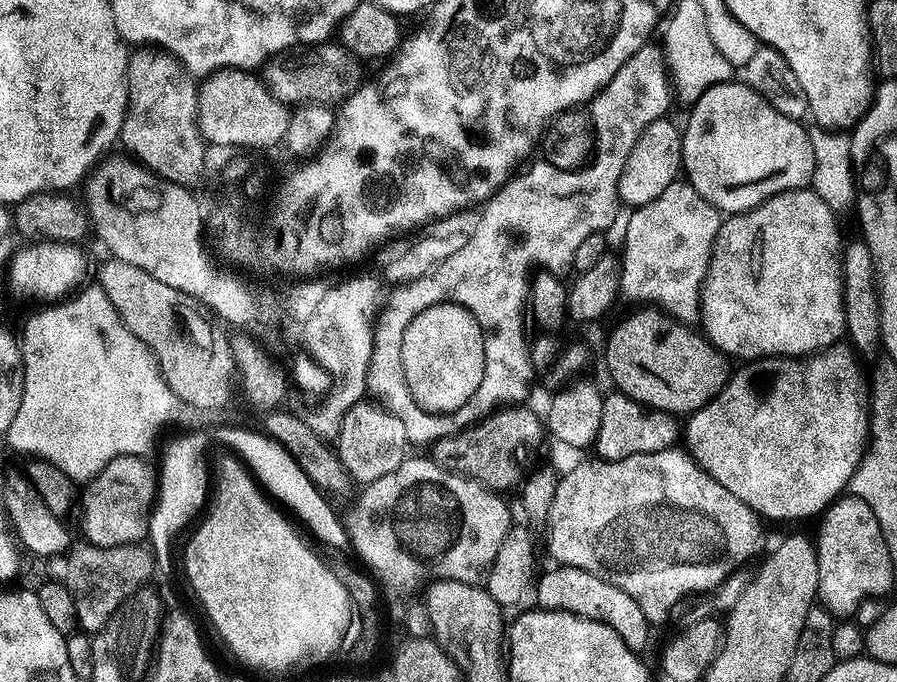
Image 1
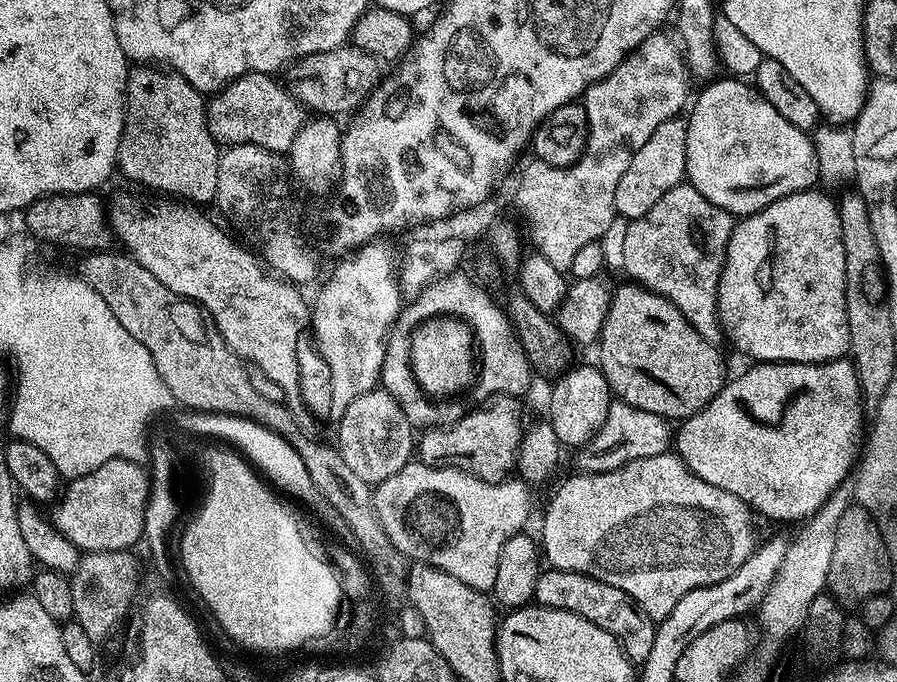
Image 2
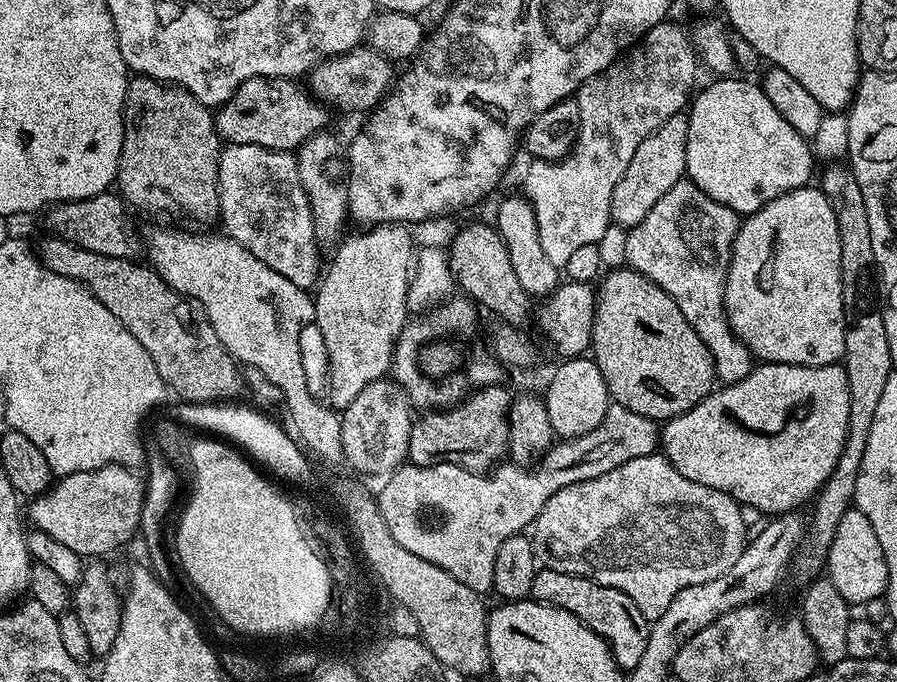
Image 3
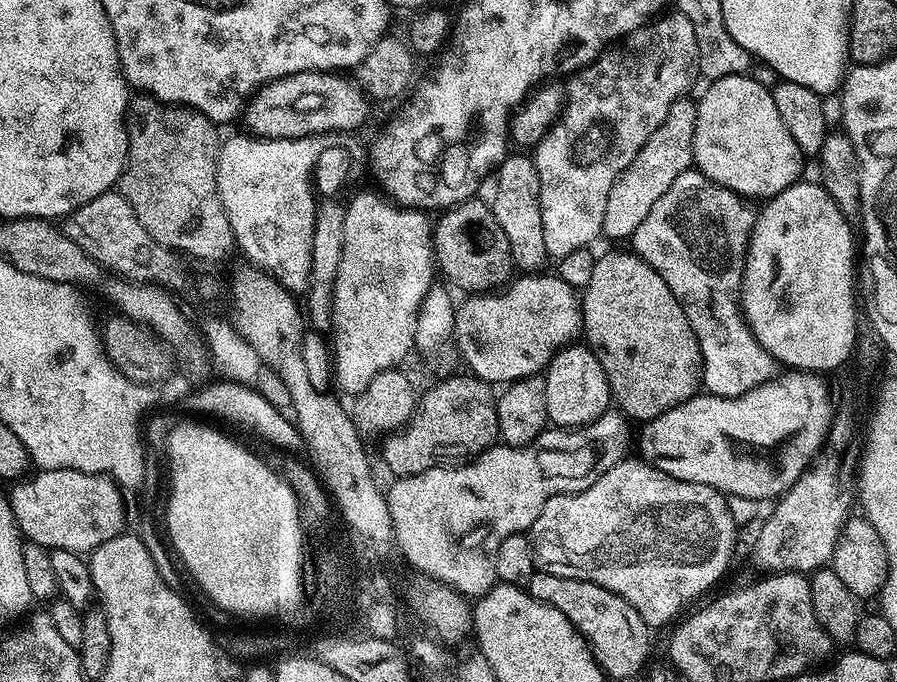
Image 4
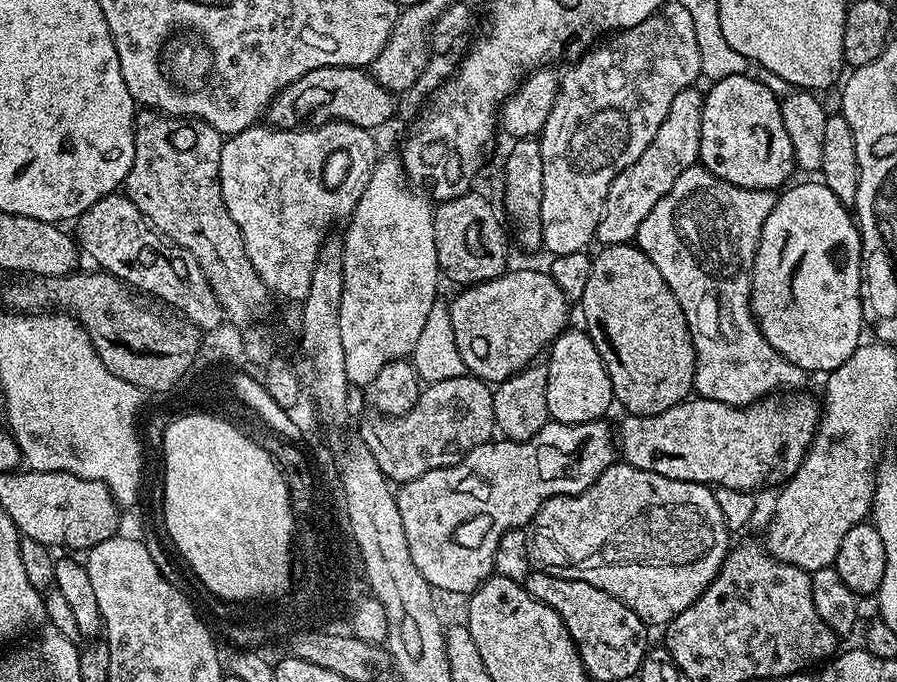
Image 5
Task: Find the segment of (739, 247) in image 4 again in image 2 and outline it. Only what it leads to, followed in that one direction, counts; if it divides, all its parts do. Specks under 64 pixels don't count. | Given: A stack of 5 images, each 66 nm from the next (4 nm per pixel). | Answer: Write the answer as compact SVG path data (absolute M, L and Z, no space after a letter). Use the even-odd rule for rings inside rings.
M681 182L666 190L666 194L662 194L662 198L658 198L658 202L654 202L654 206L646 210L646 214L642 214L637 220L627 221L628 229L624 232L624 268L628 271L627 279L647 291L665 296L696 327L698 334L710 341L715 341L718 336L716 293L710 280L708 284L704 277L704 256L700 253L700 240L713 240L716 243L712 248L713 254L716 258L723 257L733 223L733 217L729 213L721 212L713 206L706 197L698 194L698 190L694 190L692 184Z

